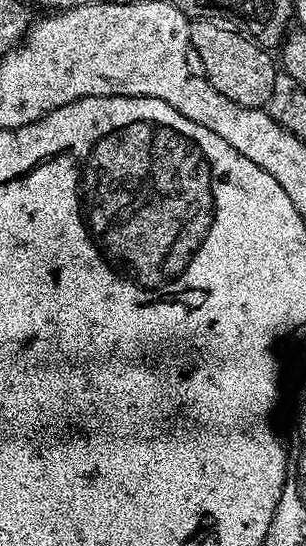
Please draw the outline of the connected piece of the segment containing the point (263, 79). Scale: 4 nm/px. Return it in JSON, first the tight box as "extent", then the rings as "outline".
{"extent":[188,18,278,107],"outline":[[[201,18],[189,21],[188,44],[191,50],[198,52],[198,57],[206,67],[204,77],[214,88],[218,88],[218,92],[243,106],[267,107],[274,92],[278,66],[265,47],[258,45],[247,34],[218,28],[218,24]]]}

